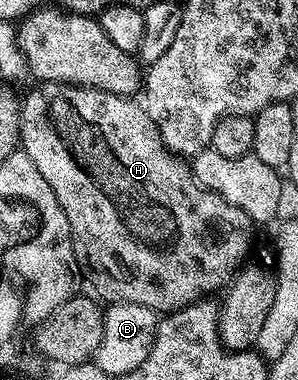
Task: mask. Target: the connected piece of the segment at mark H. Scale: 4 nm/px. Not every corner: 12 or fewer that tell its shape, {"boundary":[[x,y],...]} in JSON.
{"boundary":[[40,82],[21,150],[103,305],[226,288],[251,219],[142,102]]}

